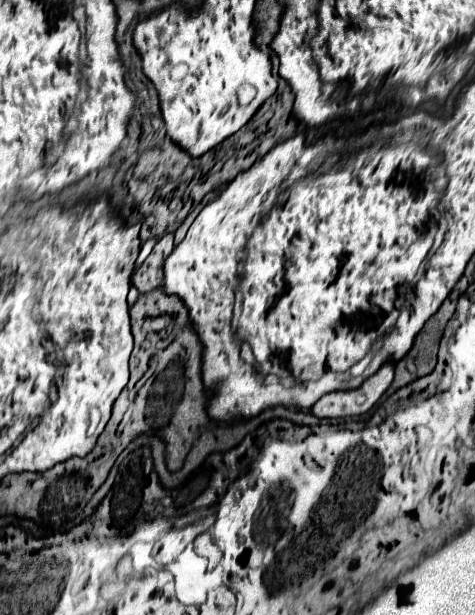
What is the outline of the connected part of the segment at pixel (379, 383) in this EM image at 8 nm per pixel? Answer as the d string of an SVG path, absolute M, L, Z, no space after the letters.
M386 363L378 373L368 377L362 387L354 391L336 391L324 395L314 407L312 413L316 417L350 417L350 415L362 415L370 411L384 391L390 387L394 379L394 363Z

